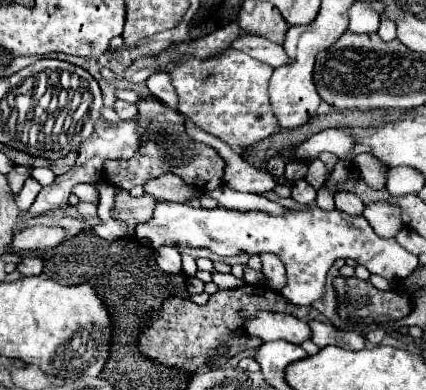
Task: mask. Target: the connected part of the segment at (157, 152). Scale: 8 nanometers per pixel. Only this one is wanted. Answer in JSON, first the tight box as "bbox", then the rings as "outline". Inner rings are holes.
{"bbox":[103,100,225,192],"outline":[[[139,100],[137,108],[139,108],[137,122],[143,128],[143,144],[129,160],[105,162],[103,180],[111,182],[113,186],[119,186],[123,190],[131,190],[133,186],[145,184],[147,180],[157,178],[159,174],[171,172],[171,174],[181,176],[187,184],[195,186],[201,192],[213,190],[223,184],[223,168],[225,168],[223,158],[215,152],[215,148],[193,142],[185,134],[185,126],[183,126],[183,120],[177,110],[161,104],[159,100]]]}

